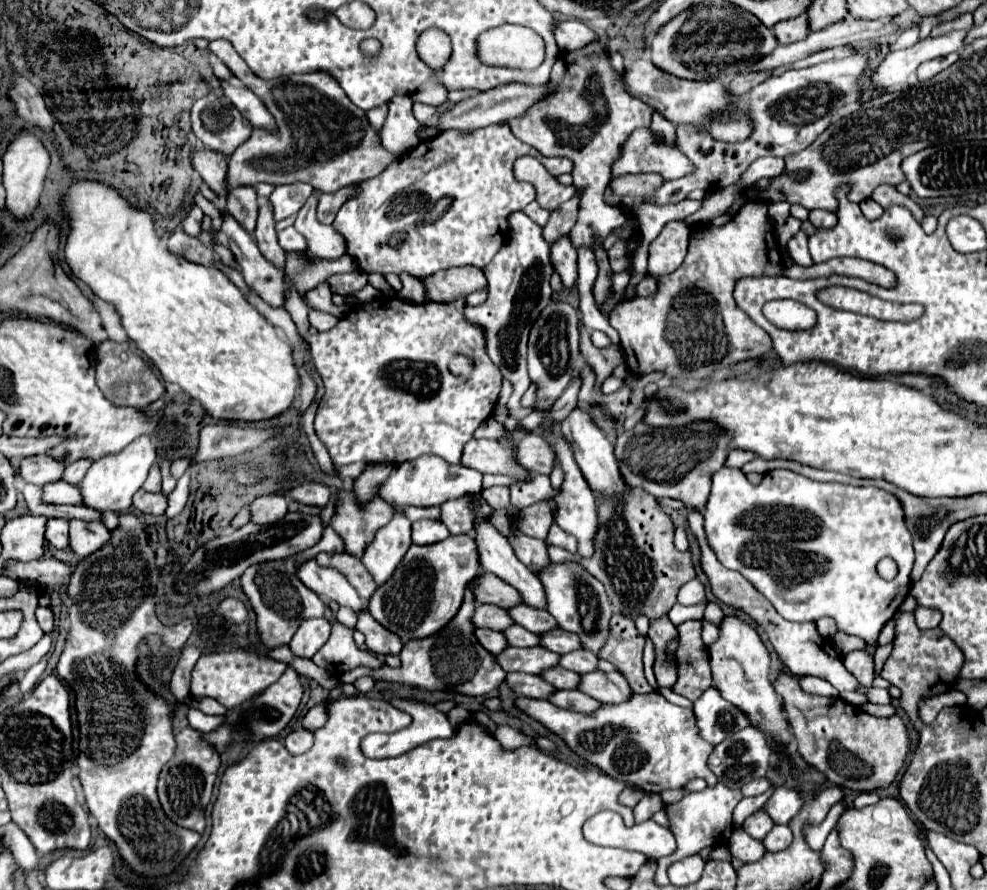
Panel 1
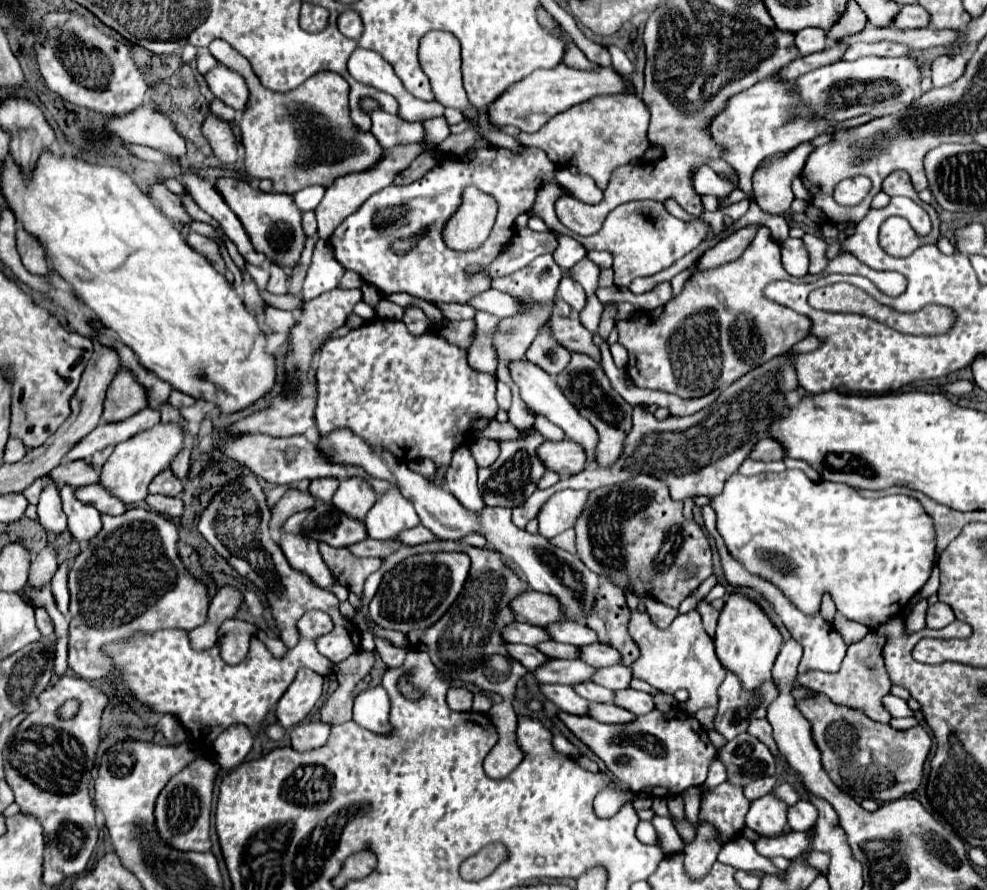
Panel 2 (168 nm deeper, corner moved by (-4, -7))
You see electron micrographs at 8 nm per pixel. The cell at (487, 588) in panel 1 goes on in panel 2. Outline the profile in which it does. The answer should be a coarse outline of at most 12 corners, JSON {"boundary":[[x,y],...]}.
{"boundary":[[533,589],[509,603],[517,621],[543,627],[565,619],[555,597]]}

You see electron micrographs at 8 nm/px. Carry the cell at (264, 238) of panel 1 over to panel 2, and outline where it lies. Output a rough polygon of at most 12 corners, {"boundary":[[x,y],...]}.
{"boundary":[[269,263],[269,293],[287,293],[287,273]]}

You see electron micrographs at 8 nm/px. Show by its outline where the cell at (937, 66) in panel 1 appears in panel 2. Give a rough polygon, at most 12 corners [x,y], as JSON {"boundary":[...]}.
{"boundary":[[941,55],[931,63],[933,87],[963,75],[963,55]]}

